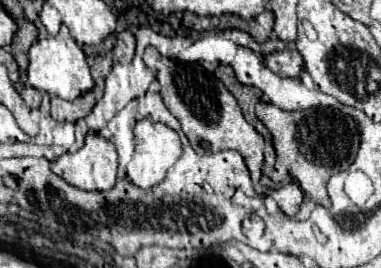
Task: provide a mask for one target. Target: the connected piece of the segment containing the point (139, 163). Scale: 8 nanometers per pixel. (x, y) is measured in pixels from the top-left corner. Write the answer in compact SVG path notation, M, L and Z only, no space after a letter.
M147 119L137 121L135 125L135 155L127 165L127 177L141 189L151 189L165 179L165 173L181 157L179 135L163 123L153 123Z

